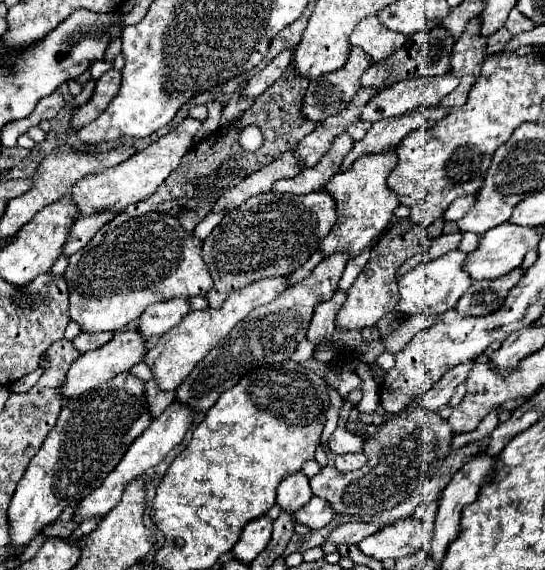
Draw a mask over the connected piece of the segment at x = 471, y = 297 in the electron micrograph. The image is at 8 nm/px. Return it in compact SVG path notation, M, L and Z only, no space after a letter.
M513 269L511 273L499 277L499 279L489 279L489 281L473 281L471 289L459 299L455 311L459 315L489 315L503 307L507 293L519 283L519 279L525 275L525 271Z

